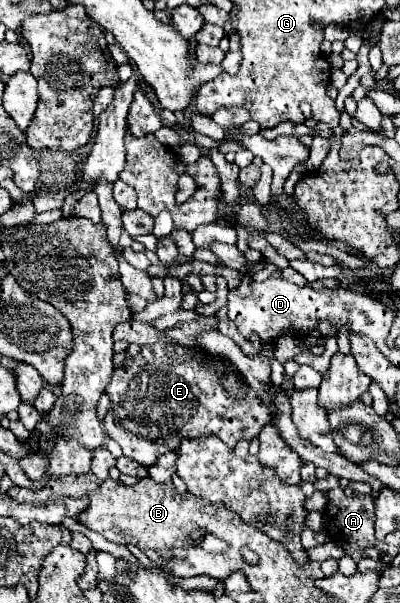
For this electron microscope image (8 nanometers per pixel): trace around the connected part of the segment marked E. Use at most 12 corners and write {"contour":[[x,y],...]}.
{"contour":[[166,343],[114,369],[104,429],[150,467],[182,439],[230,449],[270,423]]}

